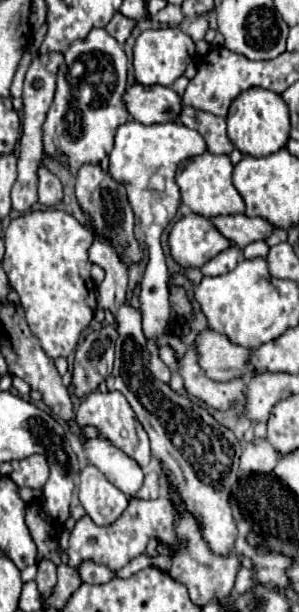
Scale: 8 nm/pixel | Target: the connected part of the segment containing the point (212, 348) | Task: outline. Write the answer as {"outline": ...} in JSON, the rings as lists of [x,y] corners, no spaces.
{"outline":[[[203,330],[197,336],[199,364],[213,380],[233,380],[233,378],[253,378],[257,374],[251,358],[251,350],[233,344],[225,334],[215,330]]]}

